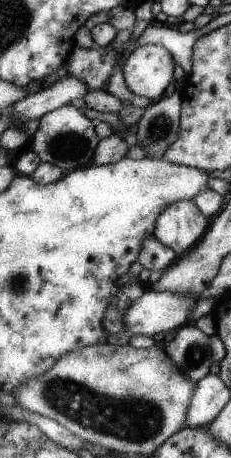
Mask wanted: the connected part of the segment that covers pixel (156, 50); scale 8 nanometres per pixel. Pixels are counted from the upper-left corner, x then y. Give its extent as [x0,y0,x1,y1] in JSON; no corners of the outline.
[124,44,174,102]

